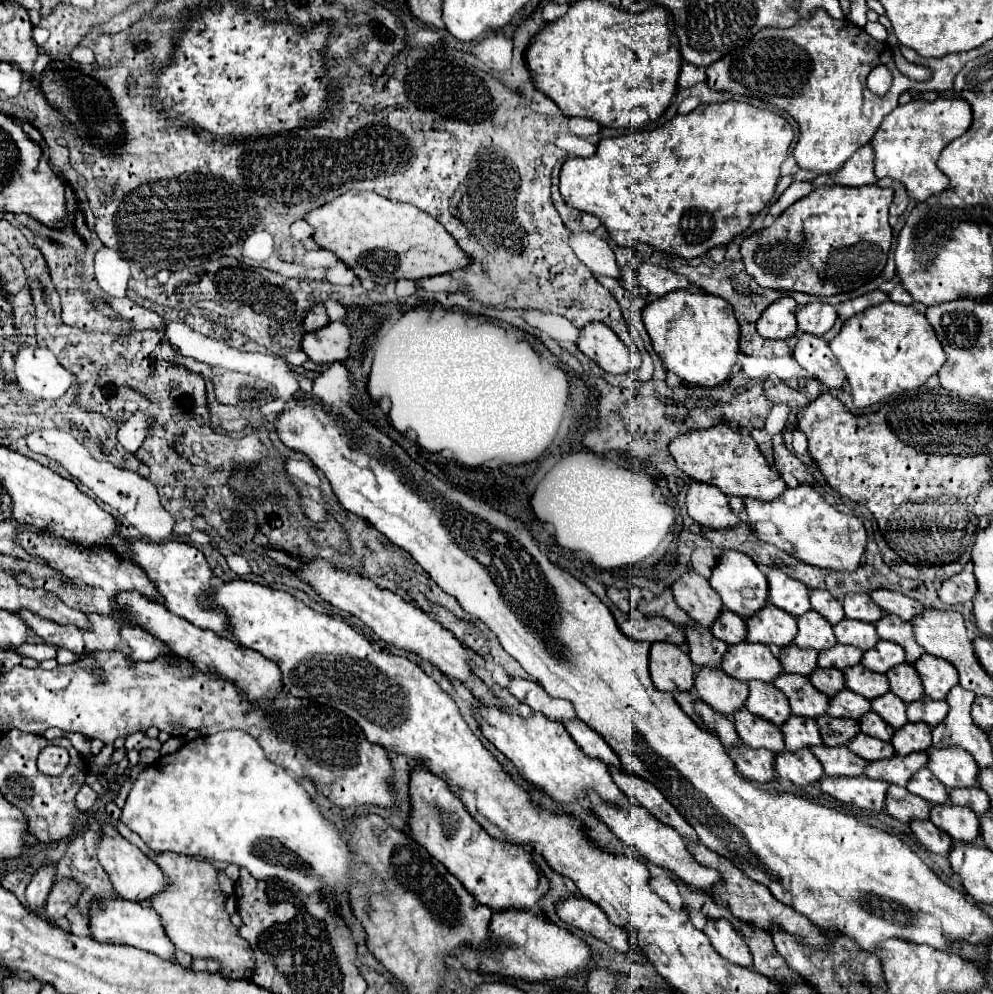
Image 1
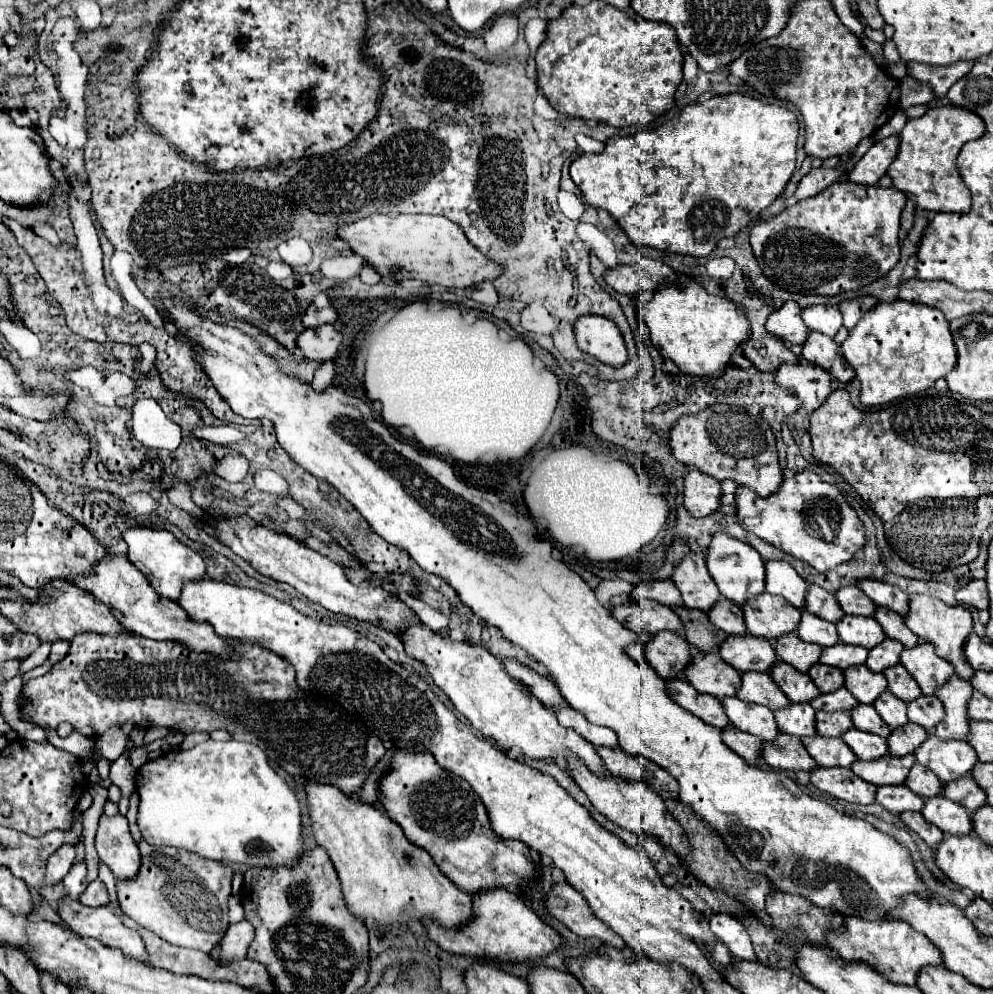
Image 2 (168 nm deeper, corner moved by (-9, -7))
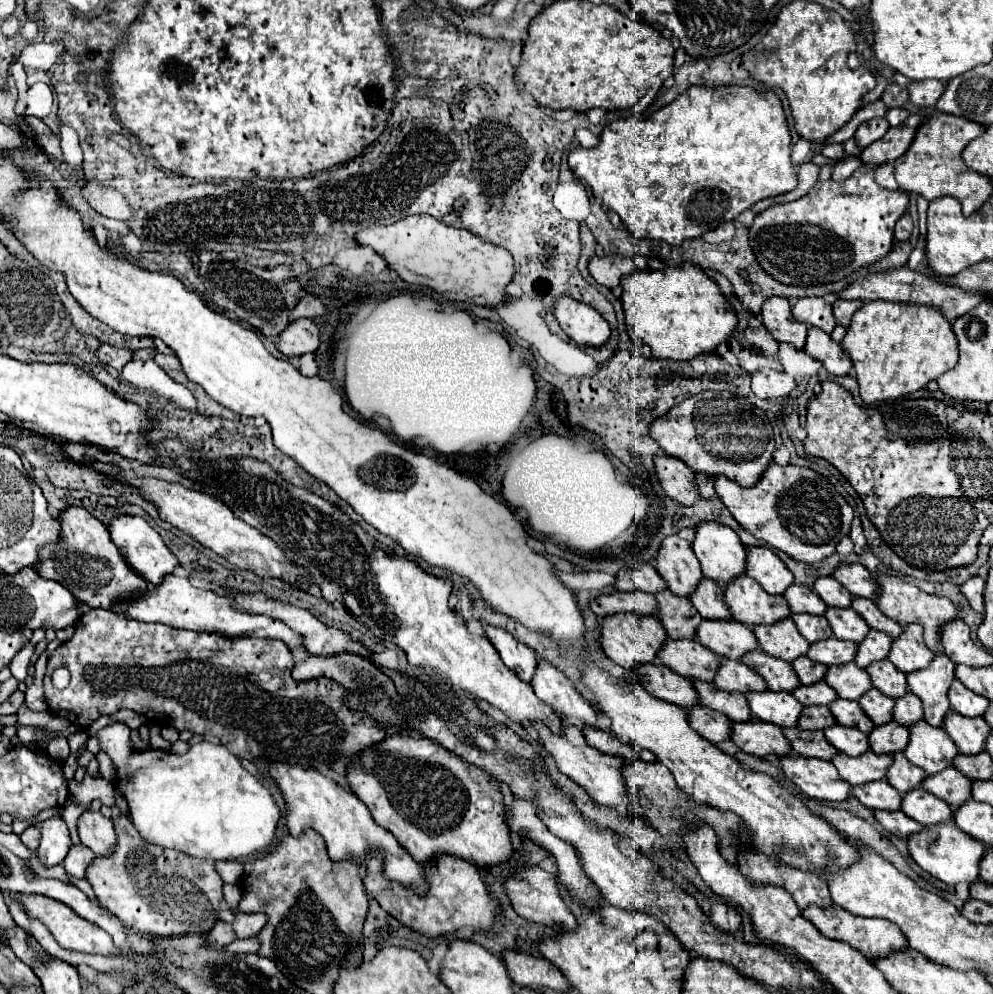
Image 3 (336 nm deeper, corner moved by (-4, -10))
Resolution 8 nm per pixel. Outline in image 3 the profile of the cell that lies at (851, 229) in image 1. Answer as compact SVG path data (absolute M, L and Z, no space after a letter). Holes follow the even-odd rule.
M862 166L848 180L818 180L806 196L760 212L750 226L750 246L760 266L782 284L814 286L836 282L892 250L894 224L906 212L908 200L908 192L878 186L874 170ZM818 266L824 266L824 272L812 274L810 268Z

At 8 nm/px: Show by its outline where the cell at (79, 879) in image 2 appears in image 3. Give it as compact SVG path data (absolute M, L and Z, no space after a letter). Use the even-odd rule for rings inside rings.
M74 844L68 852L68 856L64 858L64 868L68 874L72 874L76 878L84 878L84 870L92 862L92 858L94 858L94 852L88 846Z

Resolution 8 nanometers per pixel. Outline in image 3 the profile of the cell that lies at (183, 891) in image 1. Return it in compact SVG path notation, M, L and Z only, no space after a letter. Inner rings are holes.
M122 814L112 818L112 822L118 838L112 856L94 858L84 876L96 900L126 926L144 934L170 936L212 930L222 898L222 878L214 870L214 860L200 860L150 844Z

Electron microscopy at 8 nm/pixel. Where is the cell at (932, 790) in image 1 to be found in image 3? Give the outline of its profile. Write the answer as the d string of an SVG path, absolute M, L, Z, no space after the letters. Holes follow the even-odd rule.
M904 752L892 754L892 764L888 766L888 772L886 772L886 782L890 782L900 794L920 786L924 776L926 776L926 772L922 768L914 766L912 762L908 762Z

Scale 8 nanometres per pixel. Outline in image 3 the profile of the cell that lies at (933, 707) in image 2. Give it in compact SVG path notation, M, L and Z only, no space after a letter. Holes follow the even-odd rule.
M906 692L900 700L896 700L894 710L892 710L892 718L902 724L902 726L910 726L916 724L918 720L922 720L924 710L922 710L922 702L918 696L914 696L912 692Z

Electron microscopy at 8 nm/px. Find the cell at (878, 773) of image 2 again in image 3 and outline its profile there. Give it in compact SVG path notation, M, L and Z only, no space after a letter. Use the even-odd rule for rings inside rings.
M868 750L854 758L838 752L830 762L836 766L840 778L850 786L854 786L854 784L866 784L872 780L882 780L886 776L886 768L892 764L892 756L888 754L878 756L872 750Z

